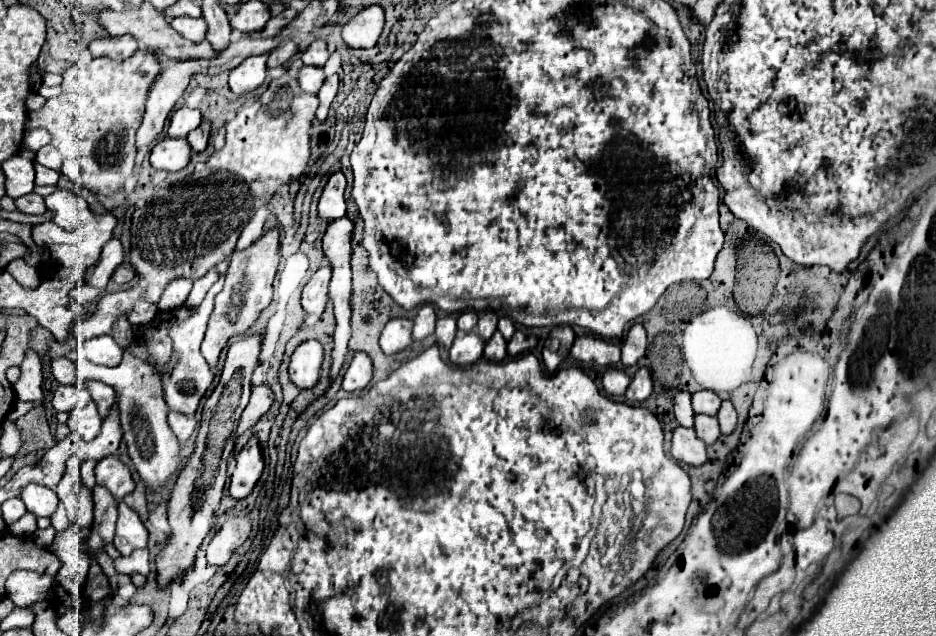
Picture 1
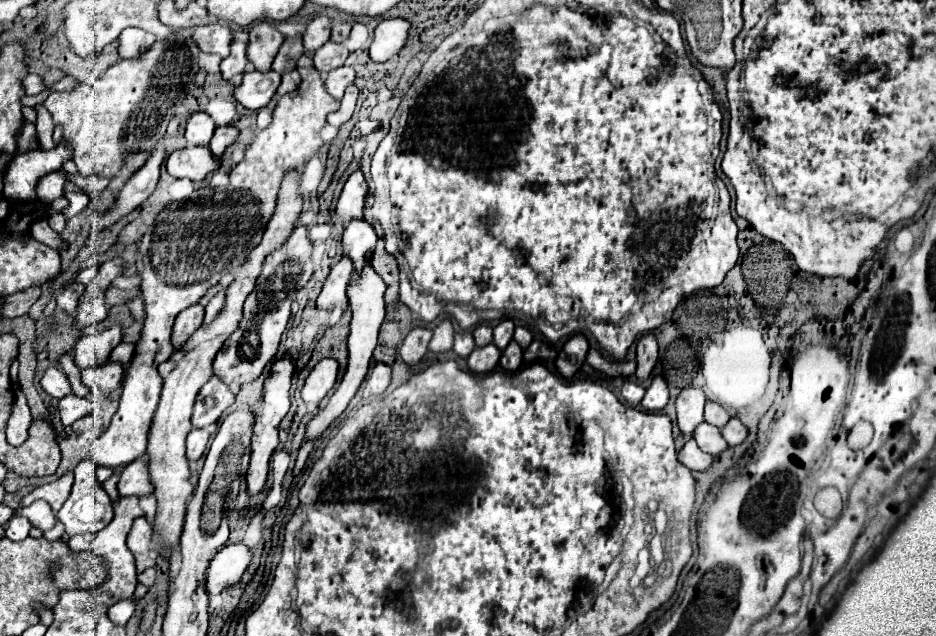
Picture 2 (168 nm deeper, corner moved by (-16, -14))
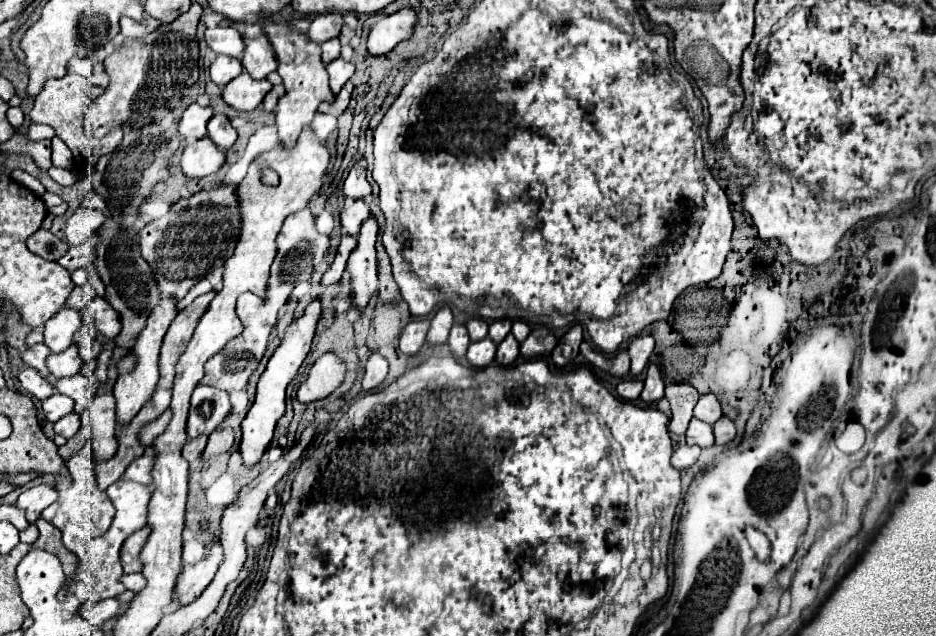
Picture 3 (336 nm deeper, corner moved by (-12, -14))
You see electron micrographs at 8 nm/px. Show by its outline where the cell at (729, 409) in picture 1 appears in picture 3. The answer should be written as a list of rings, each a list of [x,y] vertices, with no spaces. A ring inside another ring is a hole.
[[[722,416],[716,424],[714,424],[714,436],[716,436],[716,444],[730,444],[736,438],[736,426],[730,418]]]

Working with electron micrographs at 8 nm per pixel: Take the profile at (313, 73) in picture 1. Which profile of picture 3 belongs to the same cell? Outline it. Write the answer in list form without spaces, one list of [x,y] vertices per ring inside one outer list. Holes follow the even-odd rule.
[[[338,58],[338,60],[334,60],[332,64],[328,64],[326,70],[328,70],[328,74],[330,74],[330,90],[332,90],[334,94],[338,94],[340,88],[352,78],[352,74],[354,74],[354,64],[348,64],[348,62],[344,62],[342,58]]]

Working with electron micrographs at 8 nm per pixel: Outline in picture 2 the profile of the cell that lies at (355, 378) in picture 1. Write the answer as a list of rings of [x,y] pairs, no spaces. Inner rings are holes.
[[[378,362],[378,364],[372,368],[370,376],[366,378],[366,386],[364,386],[364,398],[382,394],[382,392],[388,388],[388,384],[390,384],[390,368],[388,368],[388,364]]]

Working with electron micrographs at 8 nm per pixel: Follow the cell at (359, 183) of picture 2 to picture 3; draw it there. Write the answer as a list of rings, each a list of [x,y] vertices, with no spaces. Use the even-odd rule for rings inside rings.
[[[364,158],[358,160],[352,166],[348,178],[344,180],[344,188],[342,190],[344,190],[344,198],[346,200],[362,200],[362,198],[370,196],[372,186],[366,180],[366,160]]]

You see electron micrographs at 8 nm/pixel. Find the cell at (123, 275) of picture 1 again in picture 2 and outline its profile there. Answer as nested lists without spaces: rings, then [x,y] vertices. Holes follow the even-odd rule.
[[[108,286],[106,288],[106,304],[108,306],[114,306],[114,304],[124,304],[126,300],[132,300],[132,298],[136,298],[138,296],[138,288],[134,288],[134,290],[118,290],[118,288],[114,288],[114,286]]]

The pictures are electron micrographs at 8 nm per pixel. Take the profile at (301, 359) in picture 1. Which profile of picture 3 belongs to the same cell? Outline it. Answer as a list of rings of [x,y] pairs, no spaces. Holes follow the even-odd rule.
[[[328,352],[312,364],[308,378],[298,388],[296,400],[302,404],[322,400],[330,392],[334,392],[342,380],[344,380],[344,362],[338,356],[332,356],[332,352]]]

